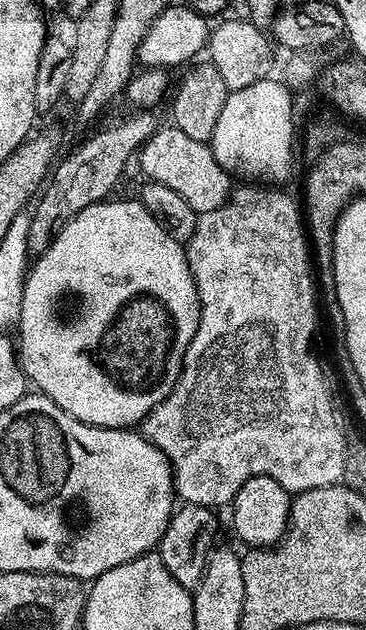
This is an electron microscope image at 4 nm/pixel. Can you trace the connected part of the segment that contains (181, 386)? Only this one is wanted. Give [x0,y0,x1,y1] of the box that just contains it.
[141,185,348,509]

